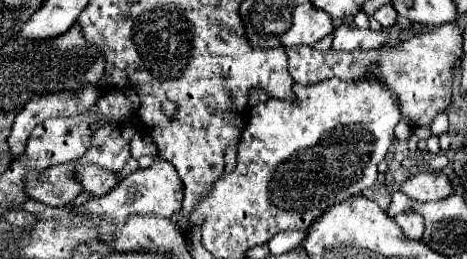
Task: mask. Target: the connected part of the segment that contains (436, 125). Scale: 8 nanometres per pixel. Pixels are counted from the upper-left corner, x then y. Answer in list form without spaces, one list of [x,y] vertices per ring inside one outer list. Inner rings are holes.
[[[441,111],[433,121],[431,121],[431,135],[441,135],[441,133],[445,133],[447,131],[447,125],[449,125],[449,121],[447,121],[447,113],[445,111]]]

